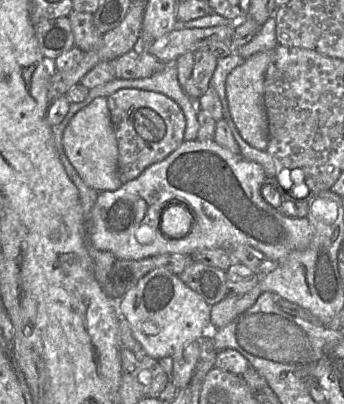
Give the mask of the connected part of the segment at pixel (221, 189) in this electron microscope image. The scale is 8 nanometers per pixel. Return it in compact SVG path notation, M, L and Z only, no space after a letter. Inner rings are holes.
M197 139L192 141L183 141L183 143L168 157L161 162L155 163L147 167L137 178L125 182L122 186L113 191L101 191L98 192L97 199L91 211L91 218L87 228L87 235L89 242L98 250L104 250L111 252L118 260L131 259L140 260L143 258L163 255L163 254L185 254L191 255L193 252L203 248L221 248L225 251L232 251L232 248L237 248L240 245L249 245L255 250L261 252L266 257L265 260L274 261L280 263L284 260L291 252L304 250L310 243L313 236L313 229L307 220L307 218L291 218L288 217L278 210L271 207L261 196L261 189L264 185L269 184L276 187L277 180L267 178L261 165L249 161L242 157L242 155L234 154L228 149L220 146L215 140L199 141ZM174 205L184 205L193 214L193 224L188 232L182 238L169 238L165 236L160 228L161 216L163 212Z

